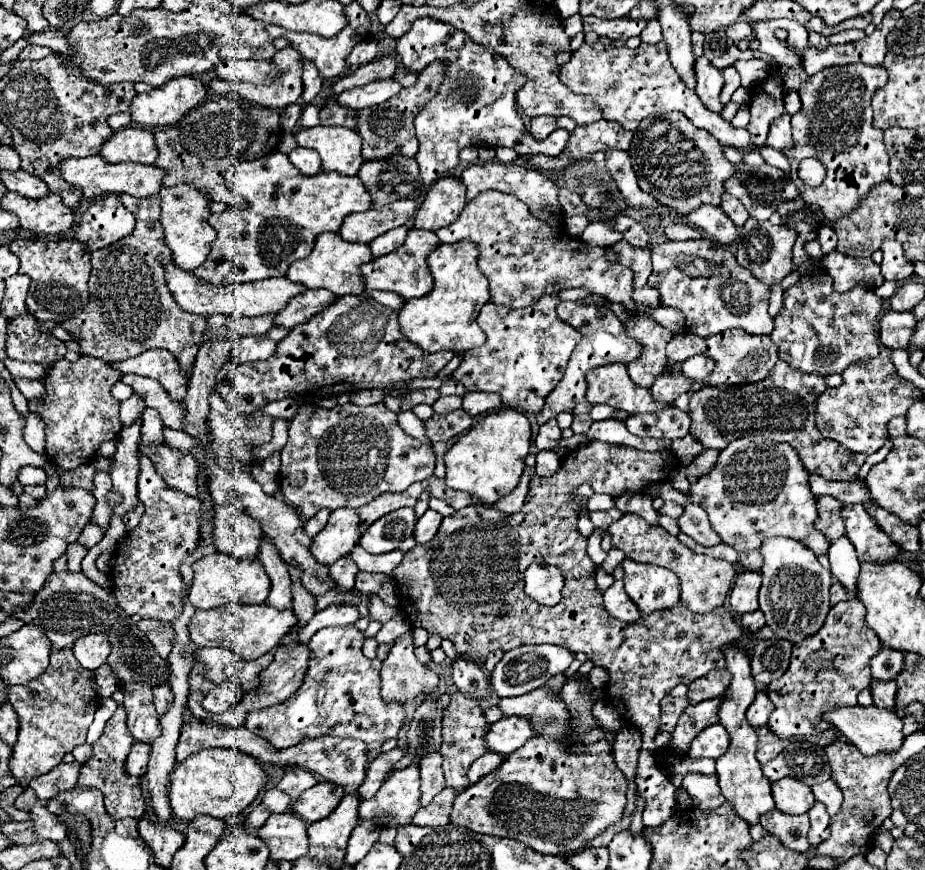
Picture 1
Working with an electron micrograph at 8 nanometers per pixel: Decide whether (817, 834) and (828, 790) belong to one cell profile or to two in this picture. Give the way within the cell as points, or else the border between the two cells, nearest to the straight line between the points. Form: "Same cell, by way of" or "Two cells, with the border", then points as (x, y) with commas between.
Two cells, with the border (815, 800), (821, 801), (826, 806), (826, 811), (828, 811), (828, 813), (831, 816)

